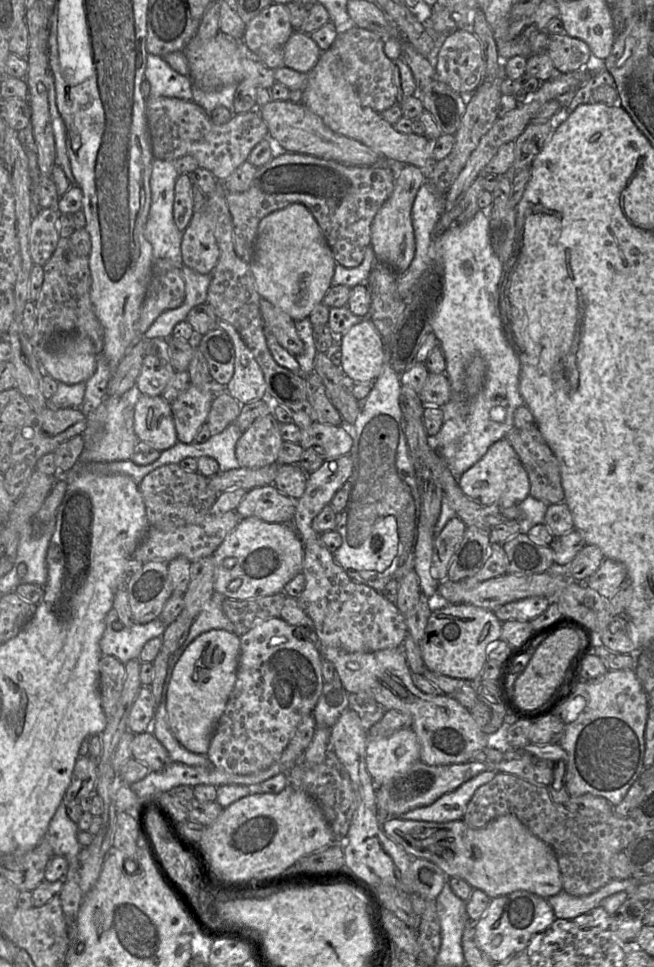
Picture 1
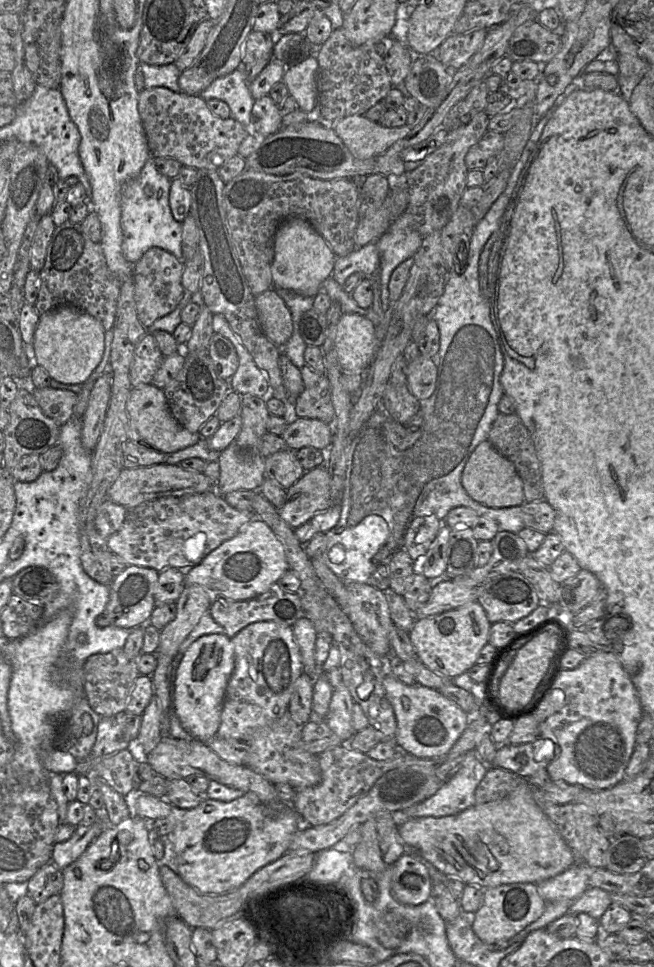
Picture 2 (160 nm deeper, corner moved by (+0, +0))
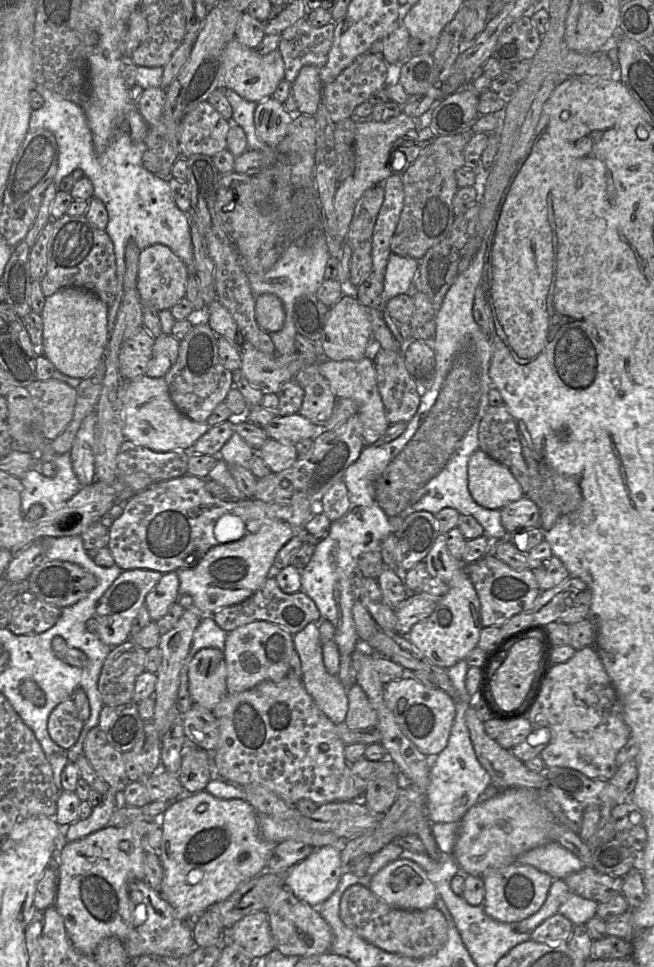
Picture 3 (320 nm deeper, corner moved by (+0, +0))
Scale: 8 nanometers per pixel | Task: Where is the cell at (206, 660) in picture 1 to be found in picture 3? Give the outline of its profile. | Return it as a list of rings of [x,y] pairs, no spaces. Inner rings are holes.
[[[217,648],[199,650],[188,666],[189,693],[193,703],[212,711],[227,694],[224,652]]]

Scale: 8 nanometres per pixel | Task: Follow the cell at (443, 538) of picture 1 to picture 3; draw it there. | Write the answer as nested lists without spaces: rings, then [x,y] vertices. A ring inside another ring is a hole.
[[[445,534],[438,535],[424,561],[430,576],[445,582],[449,590],[441,597],[433,613],[411,628],[407,639],[431,663],[447,669],[465,660],[478,646],[483,629],[480,601],[471,579],[465,572],[466,564],[455,559],[448,551]]]

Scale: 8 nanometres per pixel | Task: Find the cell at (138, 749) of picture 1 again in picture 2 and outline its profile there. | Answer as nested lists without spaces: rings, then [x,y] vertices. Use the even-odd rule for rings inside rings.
[[[171,736],[161,737],[157,746],[145,757],[146,762],[158,773],[168,780],[186,779],[191,775],[204,776],[225,786],[241,790],[245,793],[254,793],[262,804],[281,802],[274,784],[248,766],[231,764],[220,758],[206,743],[195,738],[191,741],[175,739]]]

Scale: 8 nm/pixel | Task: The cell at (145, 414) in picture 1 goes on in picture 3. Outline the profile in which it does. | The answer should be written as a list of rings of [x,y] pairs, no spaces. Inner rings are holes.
[[[144,374],[127,381],[124,390],[125,440],[156,452],[186,450],[204,435],[209,427],[207,421],[193,421],[177,409],[164,377],[148,377]]]

